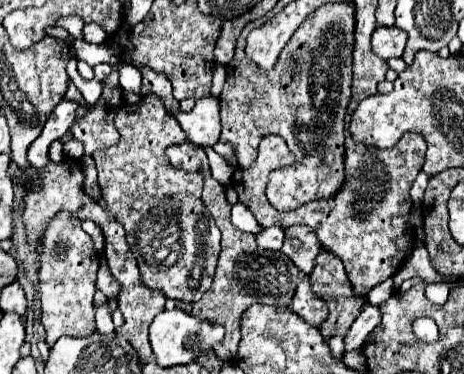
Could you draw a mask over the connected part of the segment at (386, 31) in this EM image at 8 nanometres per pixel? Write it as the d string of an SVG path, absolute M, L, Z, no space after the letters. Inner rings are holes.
M377 27L373 33L373 51L381 59L401 57L407 45L407 33L397 27Z

